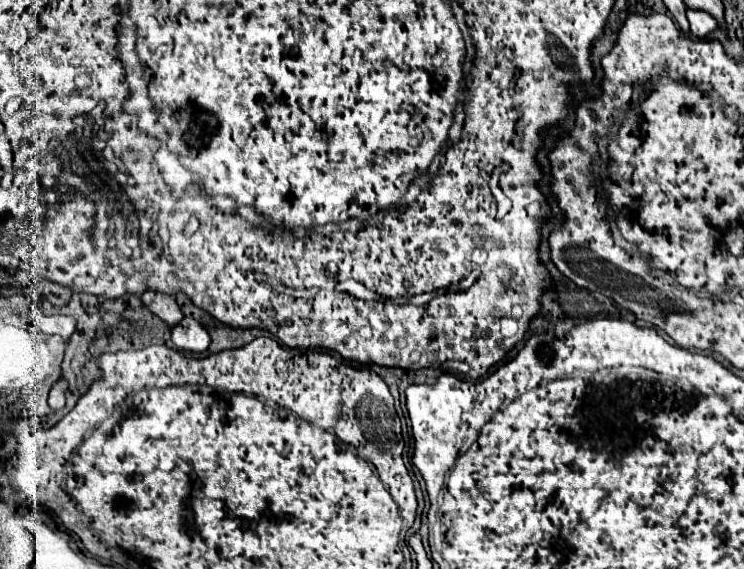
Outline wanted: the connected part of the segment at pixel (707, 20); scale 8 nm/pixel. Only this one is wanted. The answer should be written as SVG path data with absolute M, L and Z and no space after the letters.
M688 10L688 20L690 20L690 32L698 38L706 38L710 32L718 28L716 20L712 20L712 16L708 16L706 12Z

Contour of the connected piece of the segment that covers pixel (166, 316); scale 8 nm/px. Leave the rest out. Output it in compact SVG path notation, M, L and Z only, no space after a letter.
M144 292L142 302L146 304L146 308L152 314L162 318L170 328L174 328L176 322L180 322L184 318L174 296L160 296L160 294L154 294L154 292Z

